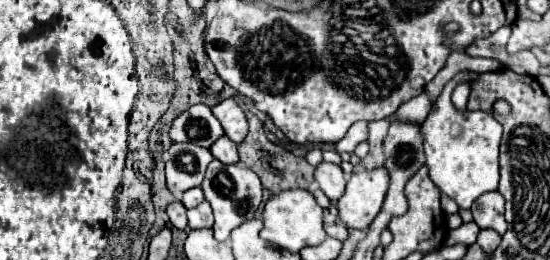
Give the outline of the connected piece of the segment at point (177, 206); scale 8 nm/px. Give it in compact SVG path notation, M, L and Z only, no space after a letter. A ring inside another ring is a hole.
M176 200L176 202L172 202L172 204L168 204L168 218L170 218L170 222L176 226L176 228L186 228L186 208Z

